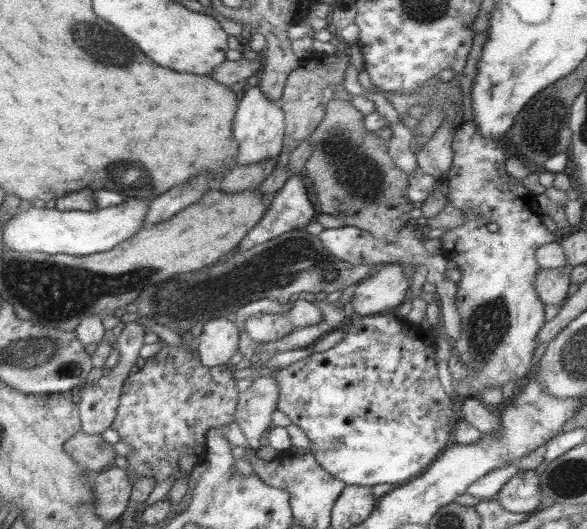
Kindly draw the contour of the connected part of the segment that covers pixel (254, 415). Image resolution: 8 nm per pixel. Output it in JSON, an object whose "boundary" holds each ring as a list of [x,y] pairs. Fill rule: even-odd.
{"boundary":[[[267,375],[252,380],[251,385],[239,392],[233,420],[242,430],[252,450],[259,450],[259,438],[272,426],[272,414],[278,405],[277,381]]]}

